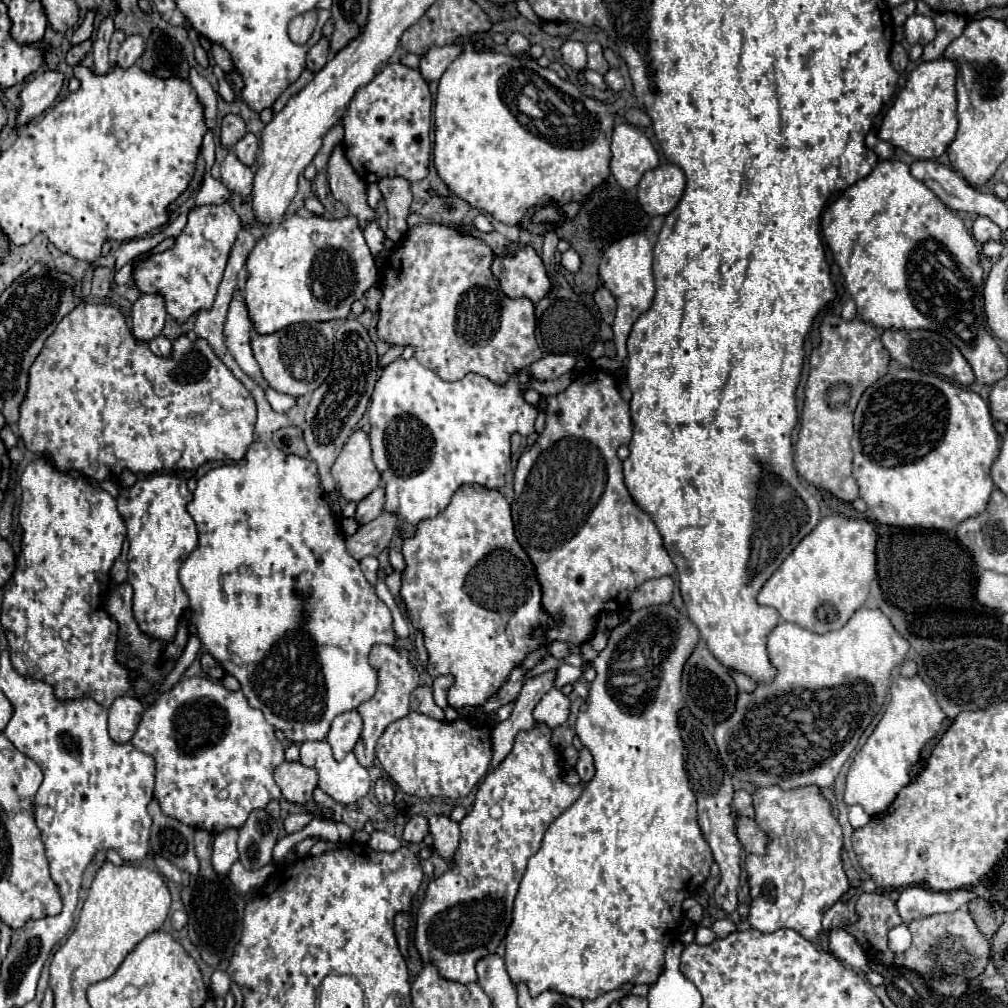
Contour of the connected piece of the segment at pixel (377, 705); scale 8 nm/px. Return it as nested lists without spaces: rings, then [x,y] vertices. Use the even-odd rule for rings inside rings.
[[[375,645],[369,654],[369,663],[379,671],[379,685],[377,685],[377,693],[369,701],[365,701],[357,707],[357,711],[363,717],[363,733],[353,749],[359,763],[367,769],[375,765],[377,739],[385,733],[385,729],[393,721],[409,715],[409,697],[411,697],[413,689],[417,687],[417,679],[419,679],[419,673],[415,671],[415,667],[409,665],[409,655],[405,651],[397,651],[387,645]]]

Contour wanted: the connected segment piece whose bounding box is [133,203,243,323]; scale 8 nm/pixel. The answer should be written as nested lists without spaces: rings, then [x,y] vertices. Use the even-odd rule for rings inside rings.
[[[229,203],[191,209],[189,221],[177,237],[173,249],[135,263],[133,279],[137,287],[141,289],[141,293],[161,293],[165,297],[167,313],[175,321],[183,323],[189,315],[211,307],[211,303],[215,301],[215,291],[223,279],[231,247],[237,241],[241,229],[243,225]]]

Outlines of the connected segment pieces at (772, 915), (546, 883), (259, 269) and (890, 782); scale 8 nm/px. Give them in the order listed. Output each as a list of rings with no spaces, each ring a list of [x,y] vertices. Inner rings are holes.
[[[763,787],[753,795],[753,803],[757,811],[755,821],[767,835],[769,845],[767,855],[749,855],[745,861],[751,883],[749,923],[761,933],[787,927],[809,941],[817,941],[823,935],[821,919],[825,909],[849,889],[841,863],[841,827],[817,787],[799,787],[799,791]],[[791,881],[799,881],[799,893],[791,891],[795,887]]]
[[[659,605],[659,607],[645,607],[639,611],[633,611],[631,617],[615,627],[609,635],[607,647],[599,653],[599,657],[593,661],[593,667],[597,671],[597,677],[593,679],[589,687],[589,695],[585,703],[579,709],[575,731],[581,743],[591,751],[595,761],[595,775],[593,779],[583,787],[581,797],[555,819],[541,843],[541,849],[529,859],[527,871],[523,875],[515,909],[513,909],[513,923],[507,931],[505,939],[505,965],[507,973],[513,979],[513,983],[527,983],[531,995],[539,995],[547,989],[575,997],[575,999],[597,999],[607,991],[617,989],[621,983],[631,981],[635,985],[639,983],[655,983],[659,973],[663,971],[665,963],[665,949],[675,939],[675,925],[683,917],[681,903],[689,897],[693,897],[695,889],[699,889],[709,879],[709,869],[713,863],[713,853],[709,843],[703,837],[703,831],[697,823],[697,797],[689,787],[687,773],[683,767],[683,741],[679,735],[677,725],[677,711],[683,707],[681,697],[681,671],[687,661],[687,655],[695,649],[695,643],[699,641],[699,631],[691,623],[689,617],[679,613],[673,605]]]
[[[293,215],[287,219],[283,235],[277,231],[255,243],[247,259],[247,281],[241,291],[253,331],[271,335],[293,323],[345,319],[351,313],[351,303],[361,299],[375,281],[375,259],[355,215],[345,219]]]
[[[919,677],[895,679],[891,685],[891,701],[879,725],[869,735],[861,751],[853,757],[849,767],[843,795],[845,805],[861,805],[871,817],[883,813],[893,803],[897,793],[909,785],[911,767],[919,761],[919,753],[925,743],[929,743],[939,733],[945,719],[945,711],[939,707],[935,695],[931,695],[931,689]]]

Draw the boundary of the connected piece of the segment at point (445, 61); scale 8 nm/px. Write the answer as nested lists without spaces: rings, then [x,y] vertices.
[[[445,45],[445,47],[429,47],[425,55],[421,55],[419,71],[427,81],[435,81],[443,75],[443,71],[451,65],[451,61],[461,53],[459,45]]]

